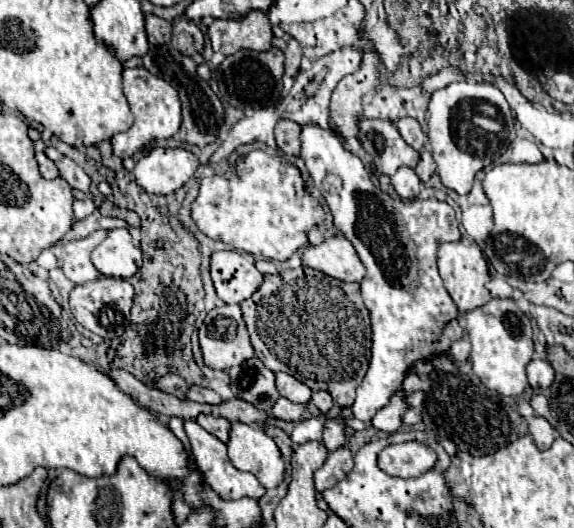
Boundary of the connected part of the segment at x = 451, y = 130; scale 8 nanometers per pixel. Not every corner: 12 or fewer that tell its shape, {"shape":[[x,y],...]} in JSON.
{"shape":[[497,86],[435,90],[427,126],[437,174],[469,194],[485,156],[515,138]]}

